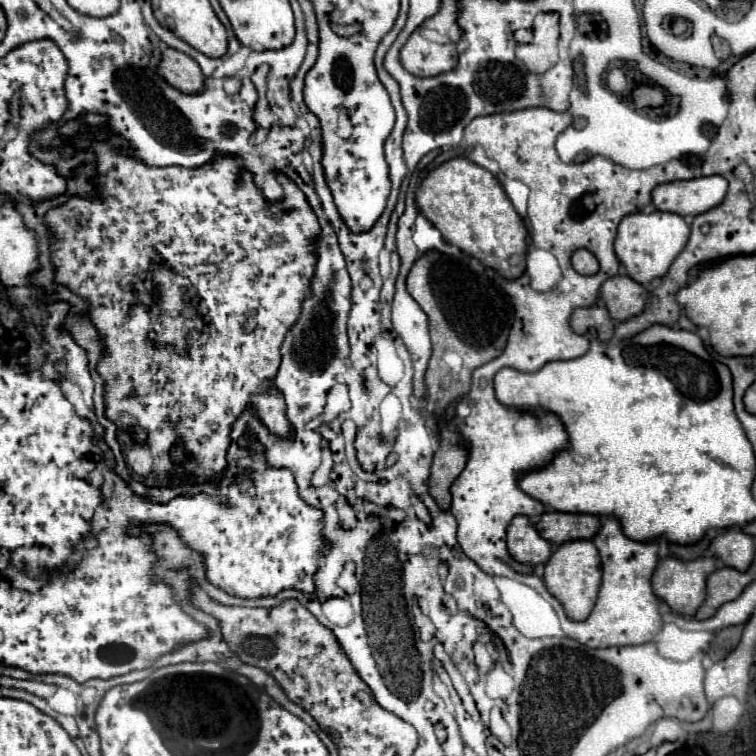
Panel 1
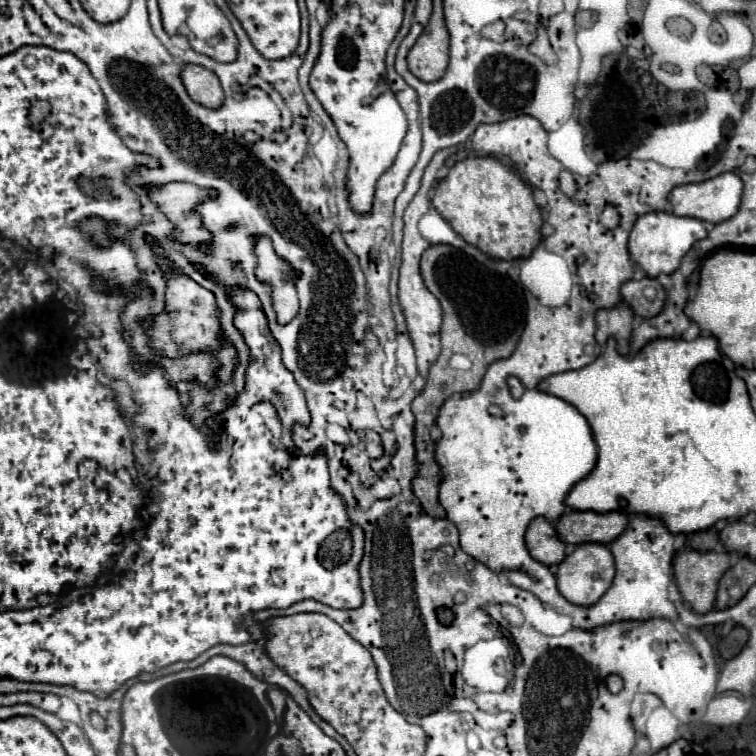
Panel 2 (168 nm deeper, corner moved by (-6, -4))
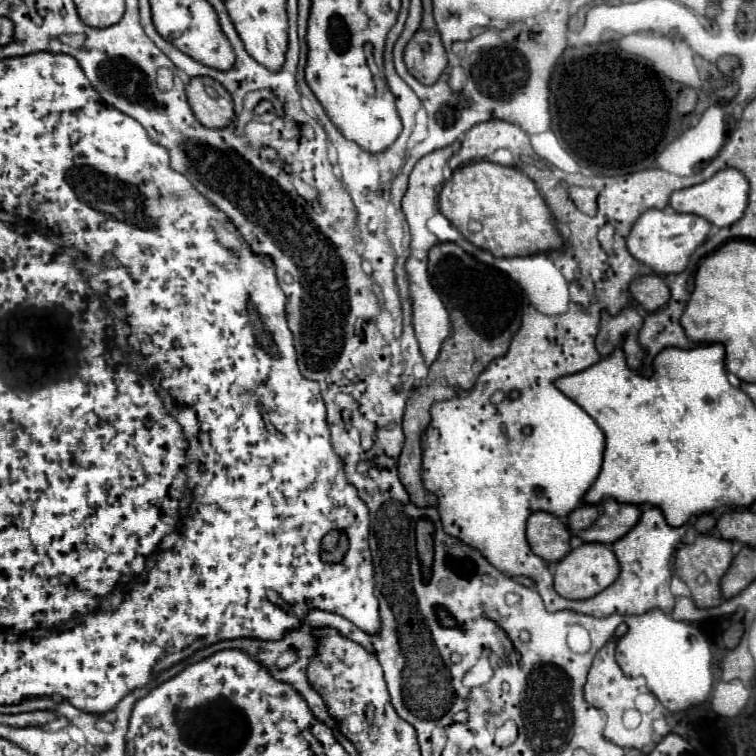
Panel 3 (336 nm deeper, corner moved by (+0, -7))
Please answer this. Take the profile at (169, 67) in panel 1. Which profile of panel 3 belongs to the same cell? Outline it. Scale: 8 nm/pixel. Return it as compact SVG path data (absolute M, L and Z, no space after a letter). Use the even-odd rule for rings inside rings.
M195 77L187 85L187 99L195 117L209 129L223 129L233 121L233 99L229 91L217 89L219 99L207 95L205 77Z

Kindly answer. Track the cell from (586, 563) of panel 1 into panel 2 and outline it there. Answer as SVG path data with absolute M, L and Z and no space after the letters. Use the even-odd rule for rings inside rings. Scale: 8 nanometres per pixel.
M581 544L573 554L569 554L557 570L557 588L563 598L577 606L591 606L595 604L603 592L611 586L615 576L615 564L613 564L613 554L609 552L607 546L601 544Z

